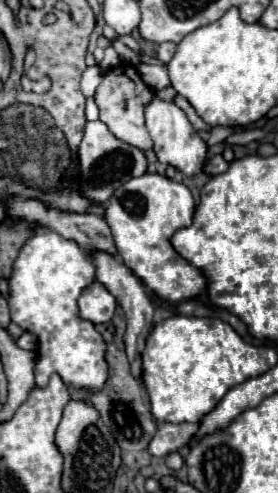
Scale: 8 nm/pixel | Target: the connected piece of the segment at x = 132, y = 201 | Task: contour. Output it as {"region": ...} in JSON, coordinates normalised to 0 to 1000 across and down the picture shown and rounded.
{"region":[[[547,351],[446,371],[381,420],[381,448],[403,460],[439,533],[511,566],[532,586],[604,615],[698,606],[741,590],[734,554],[647,521],[612,493],[612,481],[640,465],[691,456],[698,420],[705,412],[669,375]]]}

